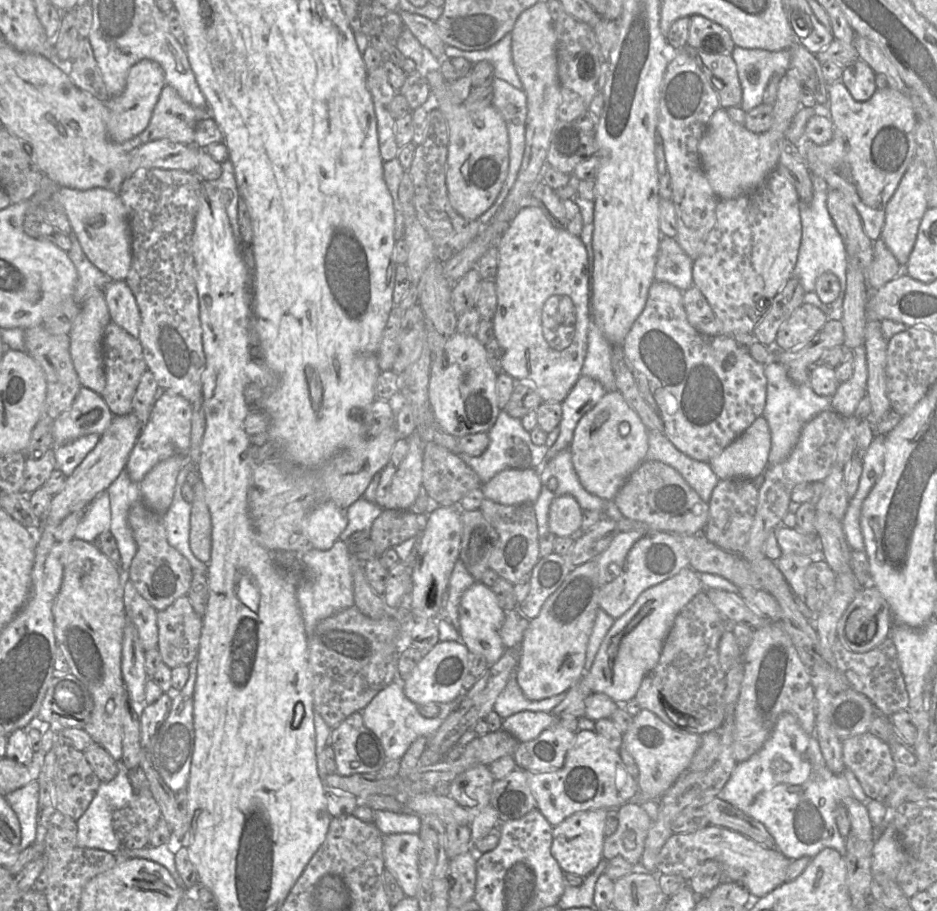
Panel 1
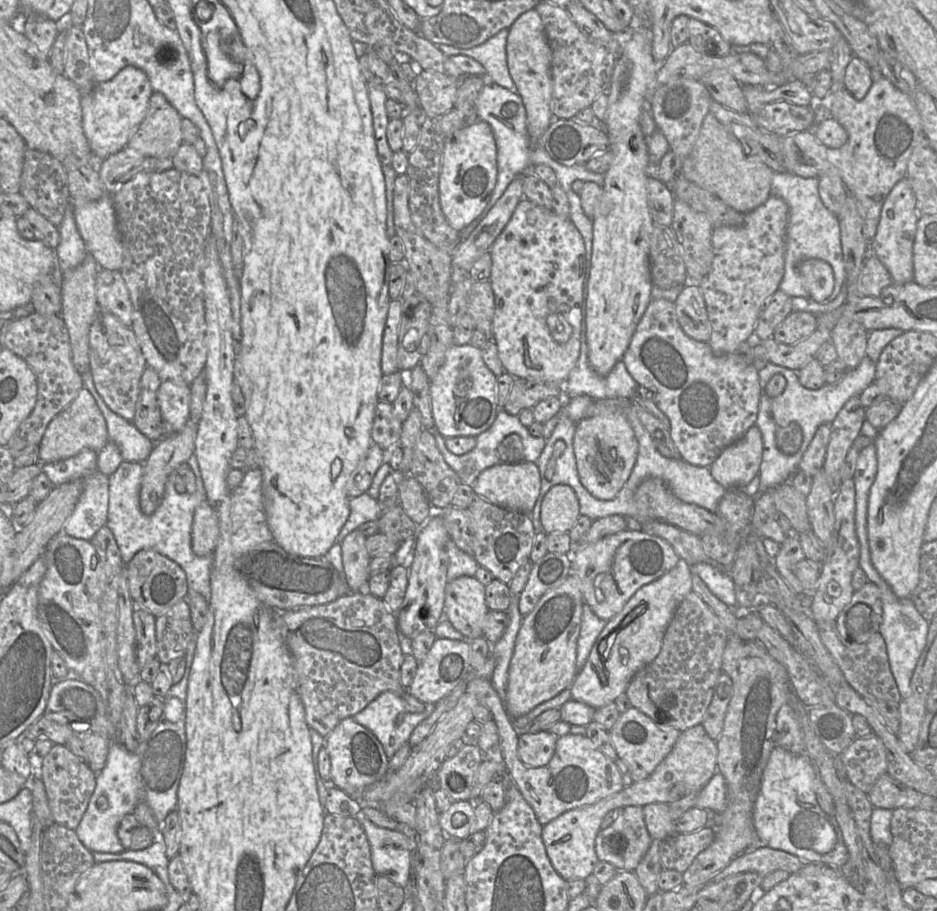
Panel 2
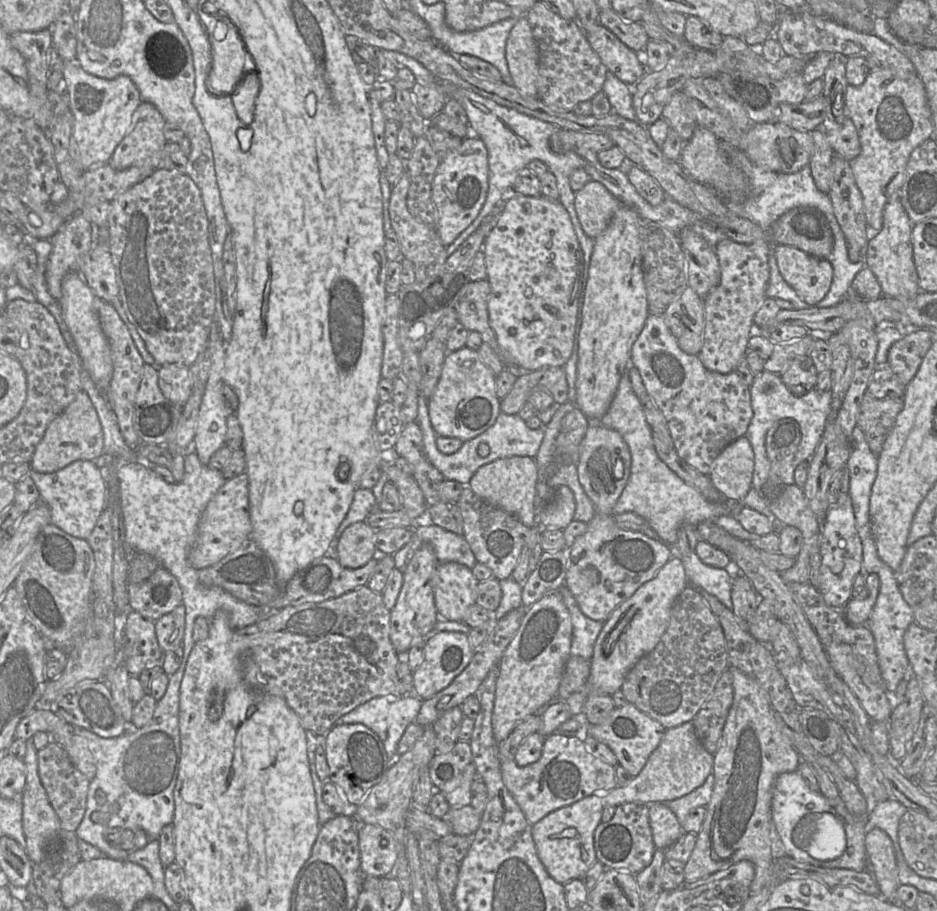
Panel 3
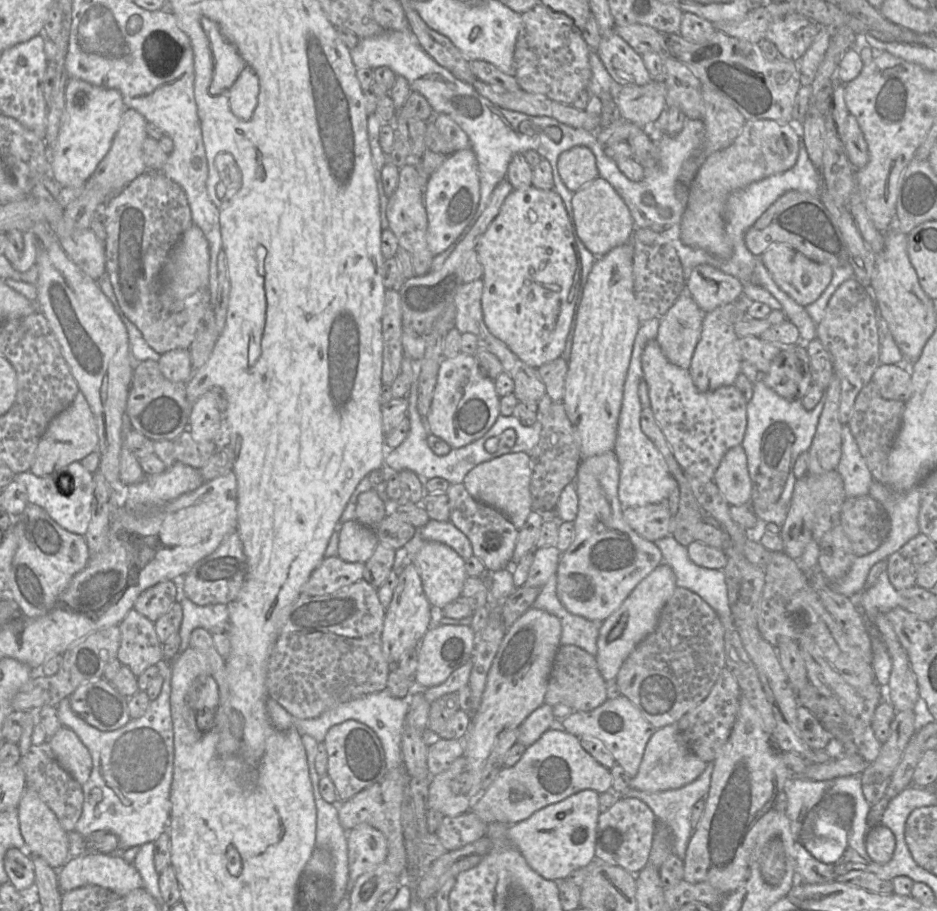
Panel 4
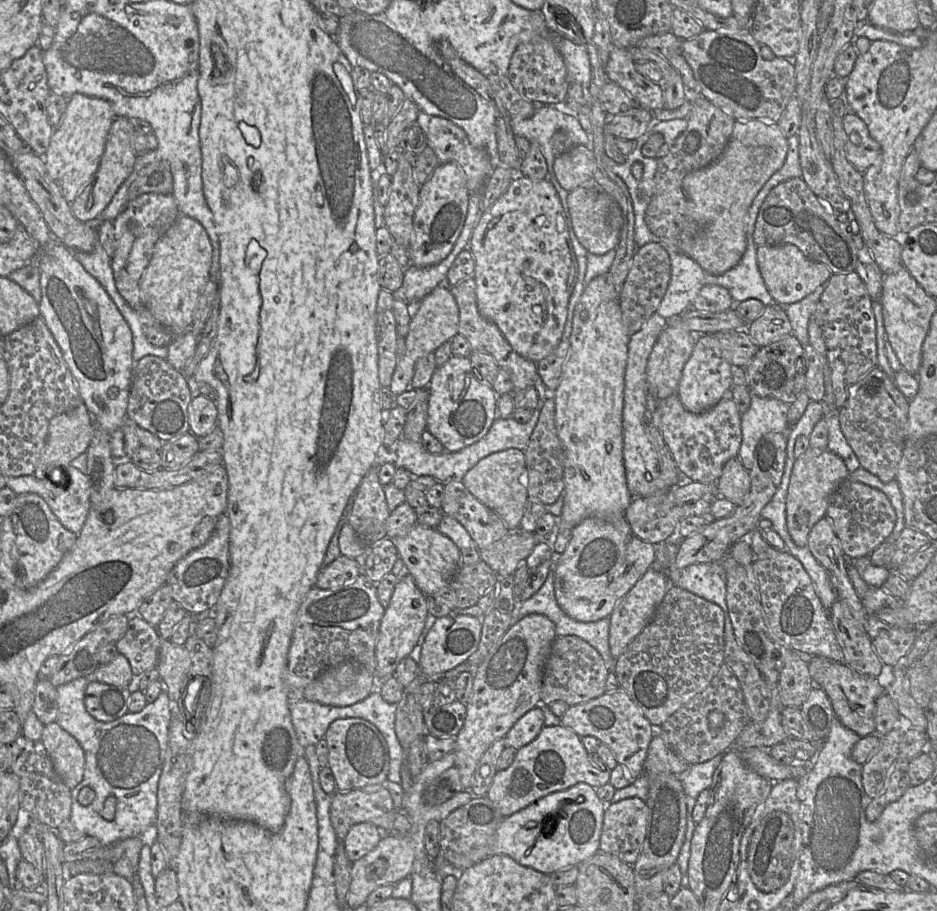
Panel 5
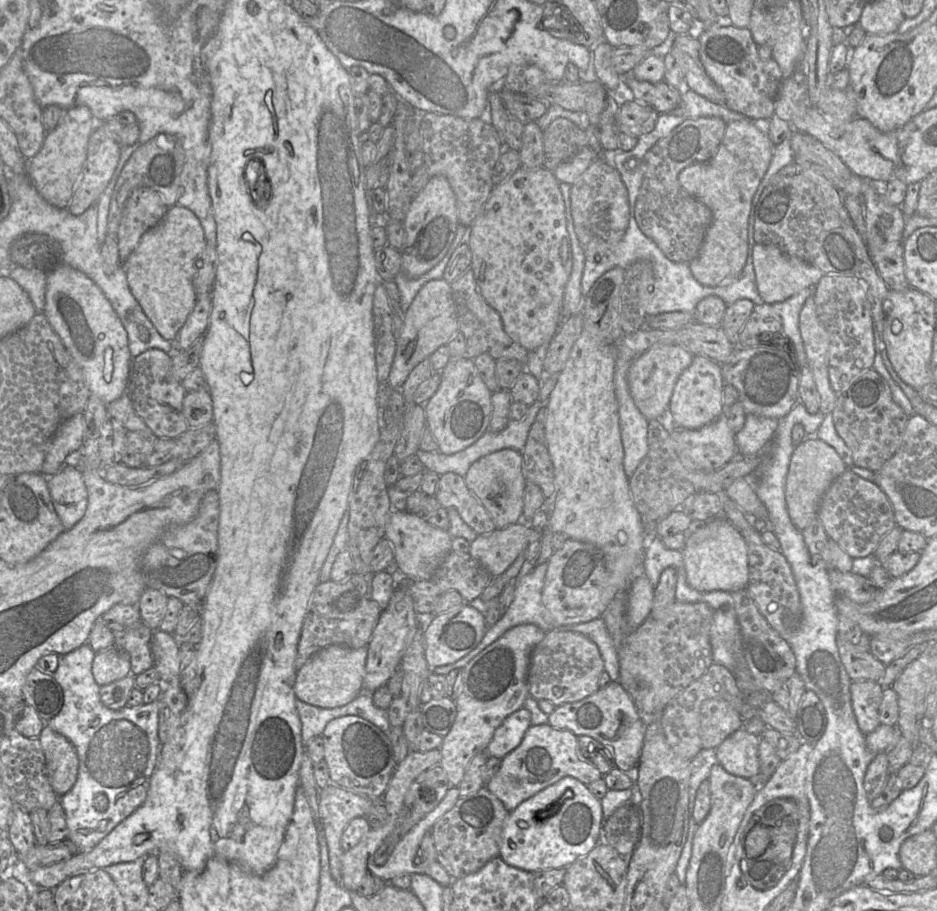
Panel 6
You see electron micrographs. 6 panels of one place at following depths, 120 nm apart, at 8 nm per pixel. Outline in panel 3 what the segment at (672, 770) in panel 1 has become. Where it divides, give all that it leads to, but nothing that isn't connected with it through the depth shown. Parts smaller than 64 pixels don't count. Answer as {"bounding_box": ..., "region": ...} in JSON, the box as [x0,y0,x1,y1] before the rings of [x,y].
{"bounding_box":[586,702,666,776],"region":[[[626,702],[616,707],[604,722],[587,725],[586,734],[606,744],[615,754],[618,764],[632,776],[637,776],[645,766],[651,753],[658,747],[666,728],[658,721]]]}

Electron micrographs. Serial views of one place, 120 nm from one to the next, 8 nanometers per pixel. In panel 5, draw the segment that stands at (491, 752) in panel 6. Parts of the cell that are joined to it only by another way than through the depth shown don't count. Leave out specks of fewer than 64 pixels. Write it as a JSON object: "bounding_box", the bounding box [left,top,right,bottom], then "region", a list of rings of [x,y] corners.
{"bounding_box":[505,707,544,749],"region":[[[535,707],[523,715],[505,735],[505,746],[519,749],[532,742],[544,727],[544,714]]]}

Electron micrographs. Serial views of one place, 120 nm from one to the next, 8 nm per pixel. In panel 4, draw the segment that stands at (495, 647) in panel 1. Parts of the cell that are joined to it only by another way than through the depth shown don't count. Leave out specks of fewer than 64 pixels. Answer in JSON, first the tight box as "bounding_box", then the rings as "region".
{"bounding_box":[410,540,468,609],"region":[[[423,540],[410,561],[420,575],[424,594],[431,607],[442,609],[461,596],[468,576],[465,561],[452,548]]]}

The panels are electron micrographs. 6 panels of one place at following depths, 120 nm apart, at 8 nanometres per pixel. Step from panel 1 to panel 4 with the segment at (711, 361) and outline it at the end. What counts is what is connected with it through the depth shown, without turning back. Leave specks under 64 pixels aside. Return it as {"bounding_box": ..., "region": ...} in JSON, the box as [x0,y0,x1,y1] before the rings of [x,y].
{"bounding_box":[641,339,748,480],"region":[[[655,339],[646,344],[641,363],[650,407],[678,464],[685,474],[713,480],[724,454],[743,441],[748,401],[734,384],[710,392],[700,392],[688,369],[669,362]]]}

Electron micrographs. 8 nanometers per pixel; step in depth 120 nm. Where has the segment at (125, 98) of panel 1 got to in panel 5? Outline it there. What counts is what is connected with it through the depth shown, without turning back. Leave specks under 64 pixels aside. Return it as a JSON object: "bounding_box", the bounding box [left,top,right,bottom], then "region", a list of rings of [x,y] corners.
{"bounding_box":[43,93,116,202],"region":[[[75,93],[68,99],[62,121],[55,127],[43,156],[50,178],[67,202],[75,200],[98,169],[107,136],[116,117],[111,104],[105,99],[81,93]]]}

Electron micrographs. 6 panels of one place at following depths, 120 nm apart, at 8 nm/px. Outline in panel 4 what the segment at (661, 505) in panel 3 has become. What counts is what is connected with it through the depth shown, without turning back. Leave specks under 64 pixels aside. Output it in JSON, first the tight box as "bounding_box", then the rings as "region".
{"bounding_box":[614,318,671,508],"region":[[[652,318],[641,323],[635,337],[630,364],[626,375],[622,404],[618,418],[614,452],[619,465],[618,497],[623,508],[640,507],[666,502],[671,491],[671,476],[668,466],[654,443],[640,426],[642,405],[639,398],[639,383],[643,378],[641,356],[646,344],[656,339],[661,318]]]}

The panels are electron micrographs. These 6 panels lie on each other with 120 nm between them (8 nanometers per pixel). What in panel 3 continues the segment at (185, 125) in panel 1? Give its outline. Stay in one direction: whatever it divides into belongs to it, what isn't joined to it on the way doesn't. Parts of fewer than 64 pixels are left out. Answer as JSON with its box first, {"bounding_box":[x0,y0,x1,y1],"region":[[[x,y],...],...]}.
{"bounding_box":[107,102,167,170],"region":[[[141,102],[133,113],[126,135],[107,164],[115,170],[132,166],[160,168],[162,151],[167,142],[165,124],[165,119],[153,104]]]}

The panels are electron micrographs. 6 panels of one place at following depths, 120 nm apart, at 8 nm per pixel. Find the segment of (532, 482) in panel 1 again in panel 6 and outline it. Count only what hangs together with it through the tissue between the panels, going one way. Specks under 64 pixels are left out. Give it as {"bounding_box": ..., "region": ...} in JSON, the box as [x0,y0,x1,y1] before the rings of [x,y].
{"bounding_box":[464,448,527,529],"region":[[[505,448],[484,456],[470,466],[464,481],[470,492],[487,510],[496,529],[522,520],[524,489],[527,482],[523,472],[522,452]]]}

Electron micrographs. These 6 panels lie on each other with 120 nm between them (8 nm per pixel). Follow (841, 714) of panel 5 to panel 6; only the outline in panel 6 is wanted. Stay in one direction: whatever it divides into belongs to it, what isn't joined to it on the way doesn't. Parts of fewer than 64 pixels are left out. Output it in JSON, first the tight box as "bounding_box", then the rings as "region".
{"bounding_box":[851,681,883,735],"region":[[[852,681],[851,702],[859,729],[864,735],[874,731],[879,725],[879,706],[883,686],[874,681]]]}

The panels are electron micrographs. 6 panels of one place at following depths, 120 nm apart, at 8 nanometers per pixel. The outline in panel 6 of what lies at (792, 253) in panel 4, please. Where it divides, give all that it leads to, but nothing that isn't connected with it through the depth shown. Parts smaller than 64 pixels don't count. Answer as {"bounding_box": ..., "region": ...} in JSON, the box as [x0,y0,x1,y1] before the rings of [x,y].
{"bounding_box":[752,243,825,303],"region":[[[755,243],[752,252],[756,286],[765,303],[785,301],[807,287],[815,287],[825,275],[819,268],[793,257],[773,244]]]}

